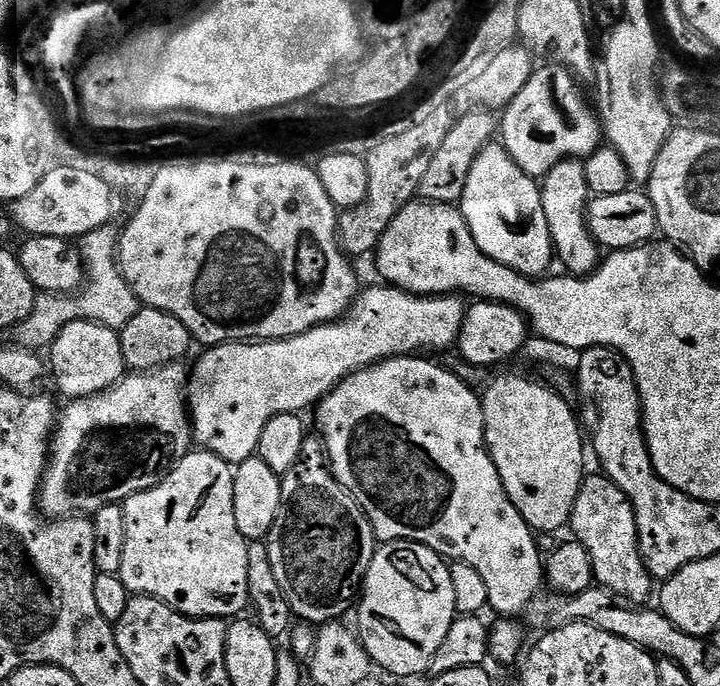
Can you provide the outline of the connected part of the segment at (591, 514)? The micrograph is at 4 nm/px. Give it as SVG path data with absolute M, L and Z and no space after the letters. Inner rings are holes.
M603 474L585 475L580 483L580 493L574 502L570 529L575 543L581 544L590 554L592 575L595 583L602 588L608 588L612 595L632 606L645 603L648 595L653 595L654 581L646 570L644 559L638 546L638 526L634 518L634 510L614 486L614 482Z

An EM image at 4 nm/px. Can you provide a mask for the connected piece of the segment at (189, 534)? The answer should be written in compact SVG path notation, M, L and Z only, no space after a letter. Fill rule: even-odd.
M203 450L189 451L187 456L176 461L169 474L158 486L154 486L148 492L139 492L129 496L123 501L124 513L126 514L126 546L122 549L122 566L119 570L120 581L126 586L130 594L138 596L153 596L169 604L175 612L183 616L194 616L197 620L209 618L236 618L241 615L243 608L249 607L248 587L246 586L246 554L248 553L249 541L239 533L237 519L234 510L234 486L233 465L228 464L222 458Z

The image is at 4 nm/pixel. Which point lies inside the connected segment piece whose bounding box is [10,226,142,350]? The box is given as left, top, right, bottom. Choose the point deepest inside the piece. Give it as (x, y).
(105, 298)

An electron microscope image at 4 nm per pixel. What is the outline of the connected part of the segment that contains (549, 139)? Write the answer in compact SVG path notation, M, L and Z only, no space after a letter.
M560 70L553 80L548 72L533 75L515 102L503 109L498 120L499 143L526 175L542 178L550 174L558 162L584 160L601 147L601 117L592 113L576 83L577 77L567 70Z

